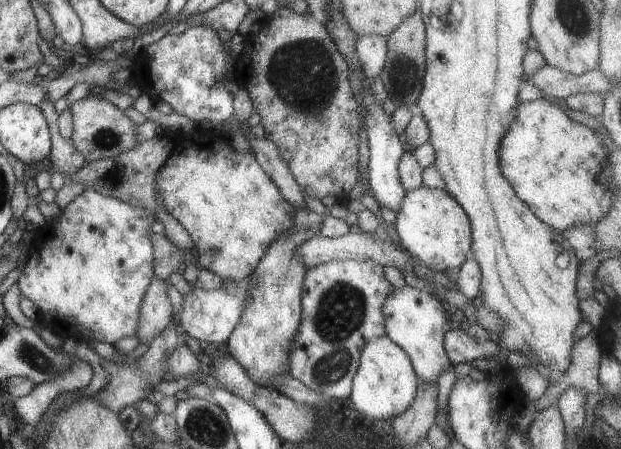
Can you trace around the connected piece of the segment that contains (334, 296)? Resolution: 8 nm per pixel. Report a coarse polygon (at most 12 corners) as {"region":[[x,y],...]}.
{"region":[[375,261],[309,267],[289,376],[349,397],[387,333]]}

